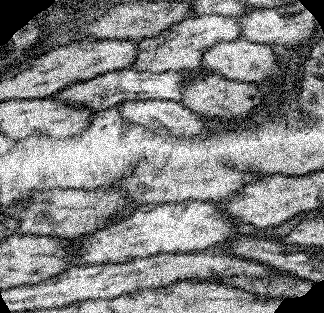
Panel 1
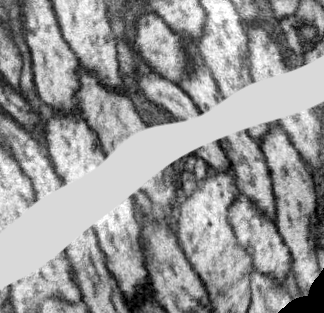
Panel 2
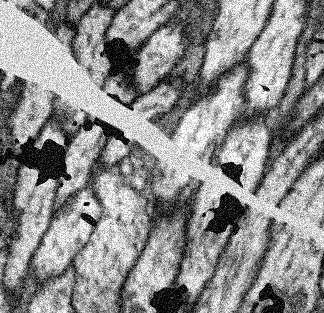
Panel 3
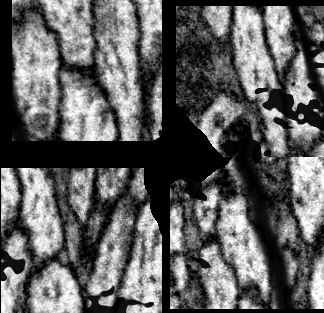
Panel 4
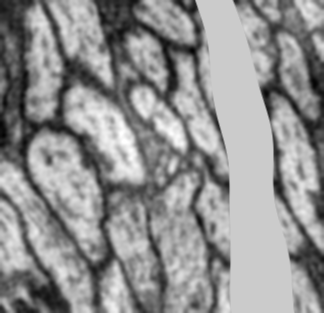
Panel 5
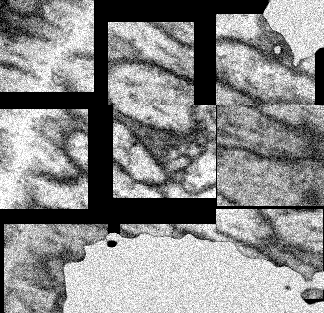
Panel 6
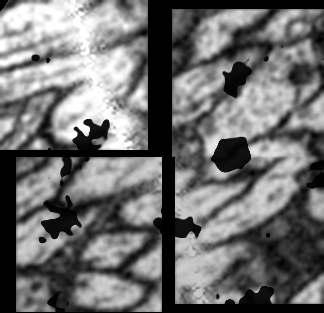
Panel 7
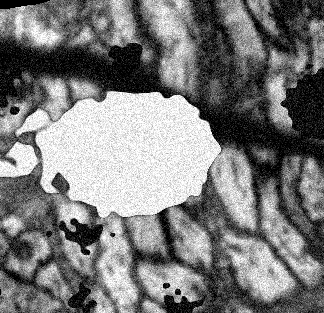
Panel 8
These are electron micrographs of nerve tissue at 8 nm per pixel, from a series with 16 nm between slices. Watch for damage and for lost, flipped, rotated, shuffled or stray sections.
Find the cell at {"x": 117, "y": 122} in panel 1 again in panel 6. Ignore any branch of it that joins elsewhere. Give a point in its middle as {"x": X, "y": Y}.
{"x": 301, "y": 187}

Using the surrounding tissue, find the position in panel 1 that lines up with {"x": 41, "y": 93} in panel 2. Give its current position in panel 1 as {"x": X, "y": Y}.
{"x": 265, "y": 224}

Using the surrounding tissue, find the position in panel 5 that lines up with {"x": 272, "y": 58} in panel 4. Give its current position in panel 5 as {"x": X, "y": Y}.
{"x": 278, "y": 167}

